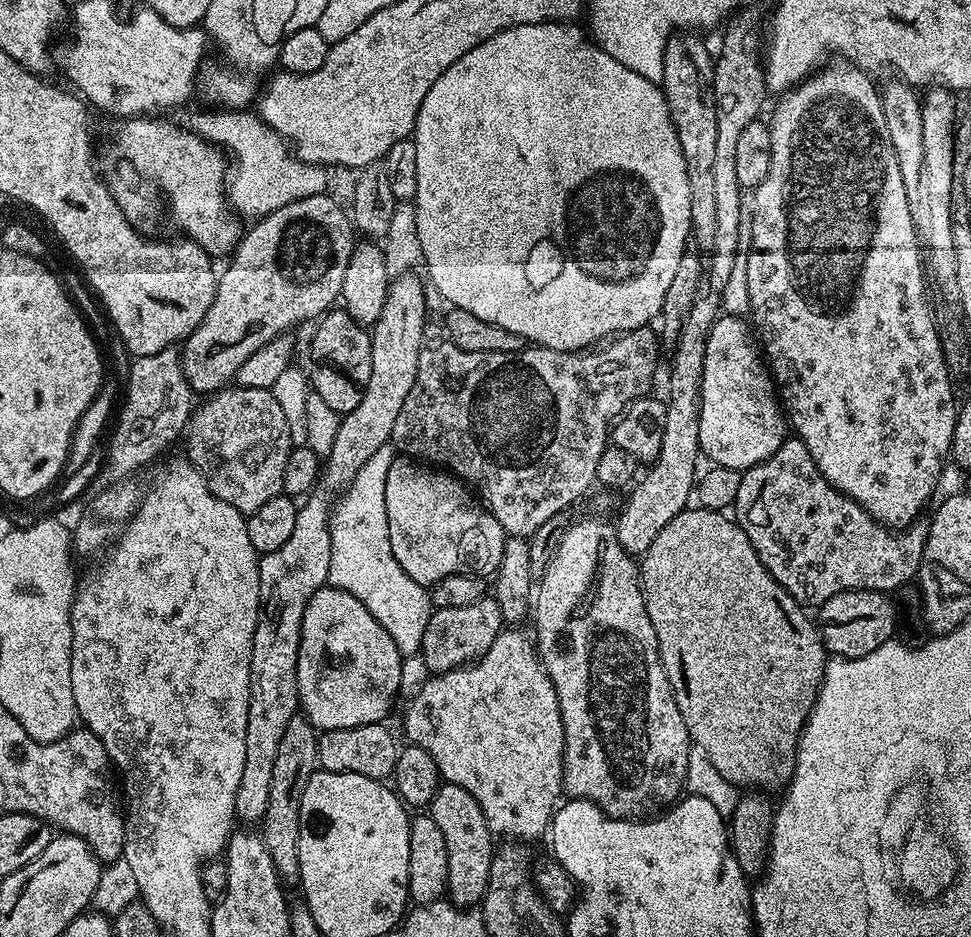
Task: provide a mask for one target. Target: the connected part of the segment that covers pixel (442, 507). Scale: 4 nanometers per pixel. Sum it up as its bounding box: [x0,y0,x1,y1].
[386,458,504,586]

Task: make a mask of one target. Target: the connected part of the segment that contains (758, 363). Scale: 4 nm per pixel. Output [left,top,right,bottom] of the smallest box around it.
[698,315,786,470]

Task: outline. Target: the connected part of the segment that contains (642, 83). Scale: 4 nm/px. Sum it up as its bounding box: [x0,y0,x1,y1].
[414,20,692,352]

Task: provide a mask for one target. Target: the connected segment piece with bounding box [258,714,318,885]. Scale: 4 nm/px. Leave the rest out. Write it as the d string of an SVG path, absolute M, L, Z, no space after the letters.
M303 715L290 718L286 730L282 734L282 742L278 742L278 754L274 757L274 774L270 778L270 802L266 802L266 814L258 828L258 835L264 839L266 850L276 867L276 873L285 885L295 885L300 878L298 862L298 830L300 829L300 799L306 790L306 782L318 770L318 732Z

